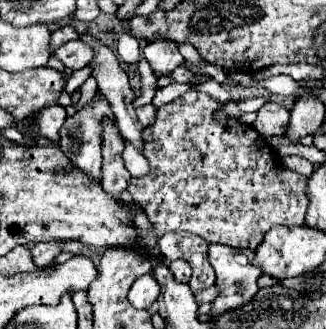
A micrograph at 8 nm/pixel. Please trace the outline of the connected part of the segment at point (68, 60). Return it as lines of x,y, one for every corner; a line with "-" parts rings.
74,39
74,41
68,41
62,47
58,47
54,57
58,61
62,61
62,65
66,69
74,71
74,69
88,67
90,59
94,59
94,51
90,51
90,47
86,47
86,43
82,43
82,39

